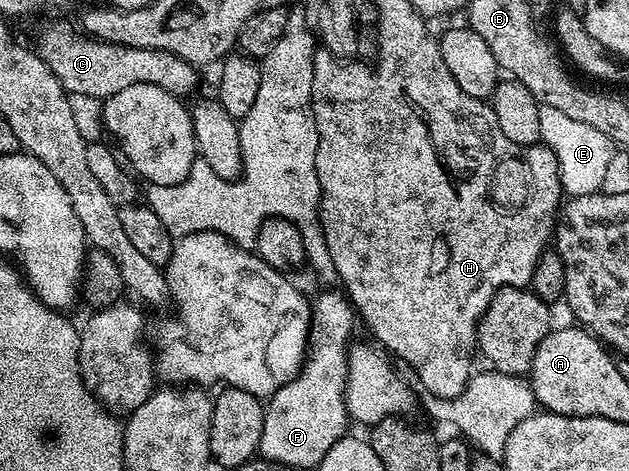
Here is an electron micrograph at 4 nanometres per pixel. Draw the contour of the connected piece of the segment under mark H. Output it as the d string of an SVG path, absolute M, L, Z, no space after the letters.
M318 50L314 53L312 66L312 110L318 127L318 149L316 150L316 174L320 178L322 191L322 207L320 219L324 238L328 242L328 251L332 253L332 266L336 266L336 274L344 289L345 295L354 305L357 315L370 327L370 332L383 344L387 353L395 352L398 360L408 362L420 374L420 382L428 386L432 394L440 398L456 398L466 389L470 381L470 355L475 355L478 342L478 324L482 320L484 310L488 310L488 302L501 288L529 287L536 262L547 249L547 244L538 244L538 248L530 248L534 240L530 240L530 228L522 224L522 216L518 212L510 212L506 204L502 204L502 212L494 208L494 204L458 204L460 218L450 220L450 208L454 208L454 192L450 192L450 184L446 184L446 176L442 176L442 168L438 168L438 160L434 160L434 152L430 152L430 131L425 120L412 107L409 100L402 95L401 87L393 79L390 80L382 72L370 68L369 63L357 59L339 60L332 53Z

